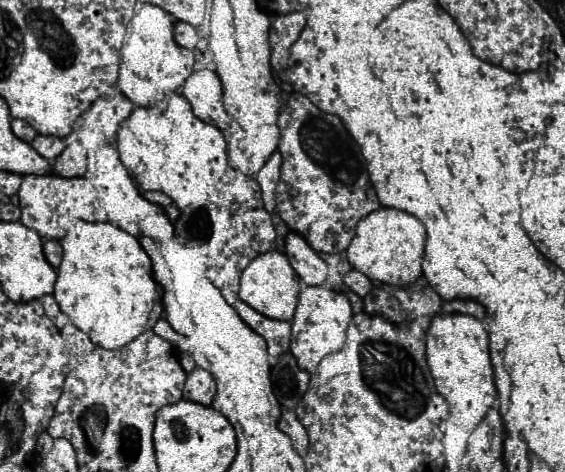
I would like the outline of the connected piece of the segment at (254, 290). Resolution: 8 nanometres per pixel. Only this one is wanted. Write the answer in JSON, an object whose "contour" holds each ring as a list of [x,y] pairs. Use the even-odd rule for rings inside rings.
{"contour":[[[266,251],[266,253],[260,253],[256,259],[252,259],[250,265],[242,271],[240,299],[270,319],[290,321],[296,309],[296,299],[300,297],[302,289],[304,289],[304,283],[292,269],[288,257],[278,251]]]}

